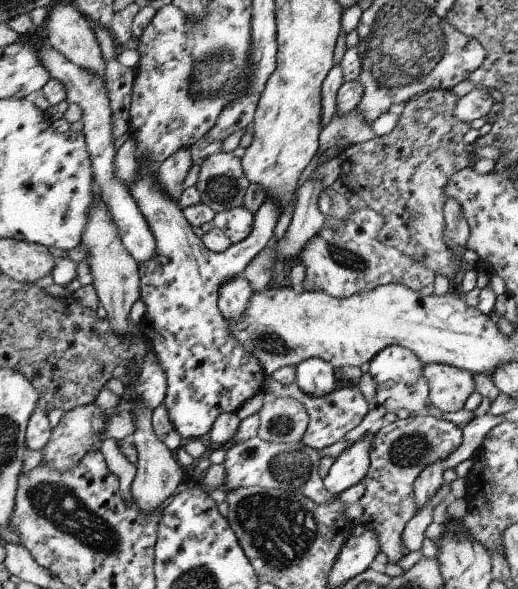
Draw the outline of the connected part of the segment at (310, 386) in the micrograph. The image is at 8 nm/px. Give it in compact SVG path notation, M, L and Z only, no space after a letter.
M311 358L302 361L296 368L295 383L303 393L310 396L324 396L337 387L334 367L325 360Z

